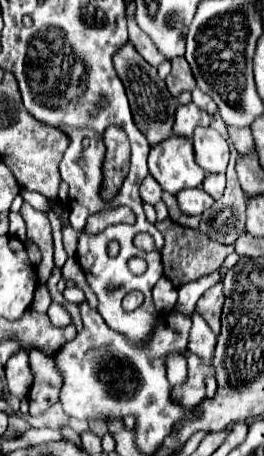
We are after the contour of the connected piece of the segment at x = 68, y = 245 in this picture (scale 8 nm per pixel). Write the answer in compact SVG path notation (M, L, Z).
M62 225L62 239L64 239L64 249L68 257L75 257L77 251L77 241L79 233L72 229L71 225Z

